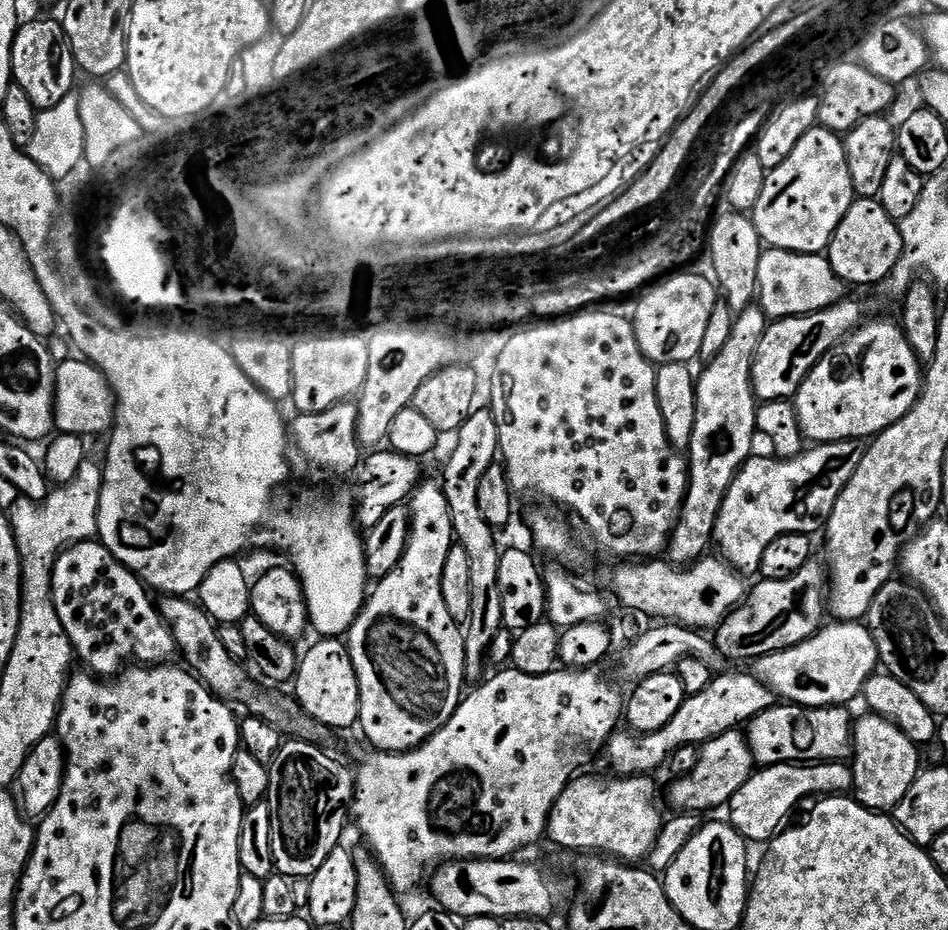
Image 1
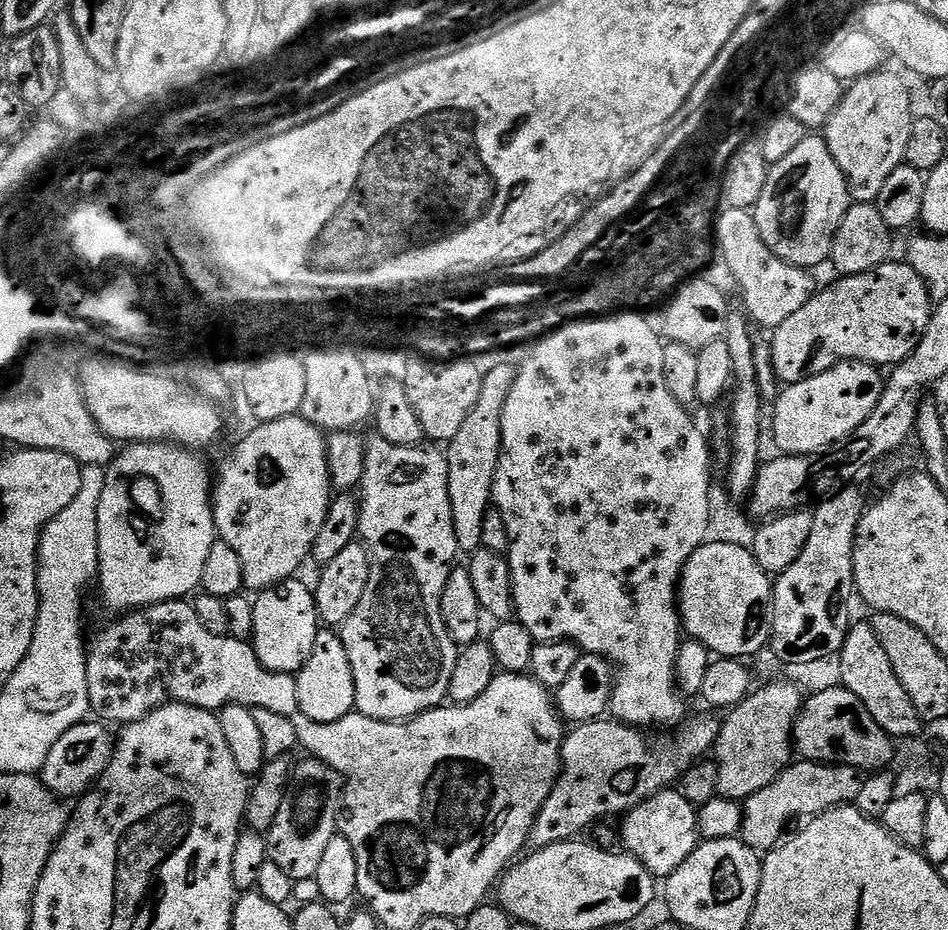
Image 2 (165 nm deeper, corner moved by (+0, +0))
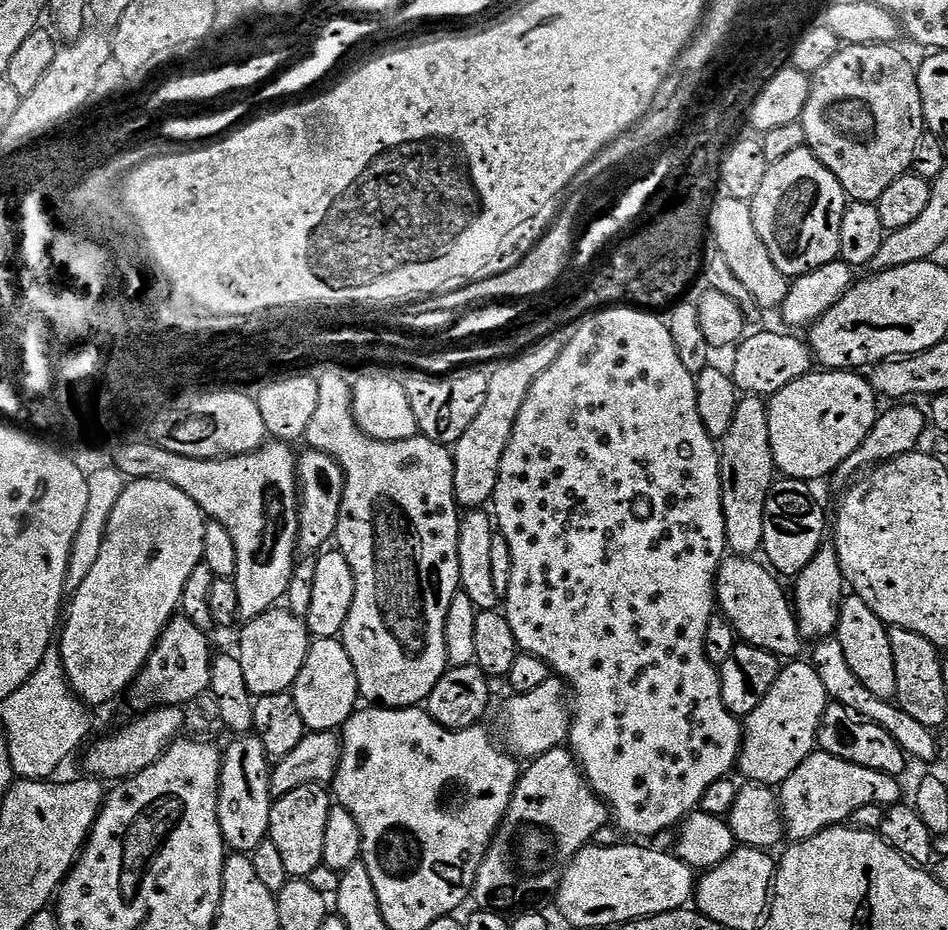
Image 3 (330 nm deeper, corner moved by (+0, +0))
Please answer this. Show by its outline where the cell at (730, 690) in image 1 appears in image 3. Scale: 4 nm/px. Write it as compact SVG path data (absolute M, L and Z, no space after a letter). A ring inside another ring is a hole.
M561 746L546 754L535 757L529 768L523 769L516 793L504 815L504 822L496 831L496 837L484 855L480 869L476 871L474 900L484 910L524 910L543 896L551 897L560 887L561 879L568 864L589 843L588 840L604 823L609 823L610 813L603 800L593 792L583 772L580 771L576 757L567 747Z

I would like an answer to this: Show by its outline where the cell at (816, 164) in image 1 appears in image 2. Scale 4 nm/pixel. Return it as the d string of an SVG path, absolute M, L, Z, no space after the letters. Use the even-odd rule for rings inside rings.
M809 134L782 162L769 167L762 198L751 213L762 242L775 256L796 268L816 270L819 264L829 263L836 231L849 203L848 179L834 162L828 143L823 135Z

